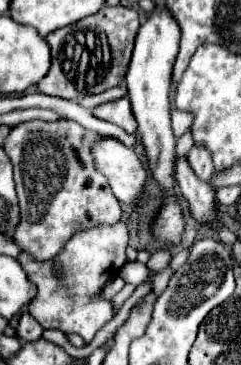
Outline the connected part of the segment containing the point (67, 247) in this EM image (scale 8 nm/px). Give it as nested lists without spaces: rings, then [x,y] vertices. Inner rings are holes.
[[[116,221],[112,225],[96,225],[74,233],[64,243],[64,249],[48,261],[36,261],[32,255],[20,251],[18,263],[38,287],[36,301],[28,307],[28,313],[40,325],[58,327],[64,333],[78,333],[86,343],[90,343],[96,331],[112,319],[112,303],[102,299],[100,293],[104,283],[110,281],[126,263],[126,245],[128,225],[124,221]],[[54,265],[60,269],[58,273],[54,273]]]

